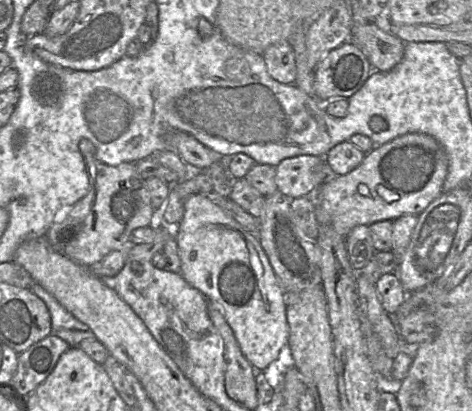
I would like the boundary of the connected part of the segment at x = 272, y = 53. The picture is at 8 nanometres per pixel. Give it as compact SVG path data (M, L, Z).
M287 40L275 43L262 54L267 72L282 84L293 84L296 79L295 53Z

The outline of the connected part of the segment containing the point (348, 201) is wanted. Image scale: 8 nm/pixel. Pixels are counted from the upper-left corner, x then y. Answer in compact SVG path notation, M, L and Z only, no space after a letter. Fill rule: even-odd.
M407 133L374 146L361 164L344 175L330 174L311 194L318 223L327 223L343 238L358 225L371 225L400 216L419 215L443 192L448 157L435 138Z

